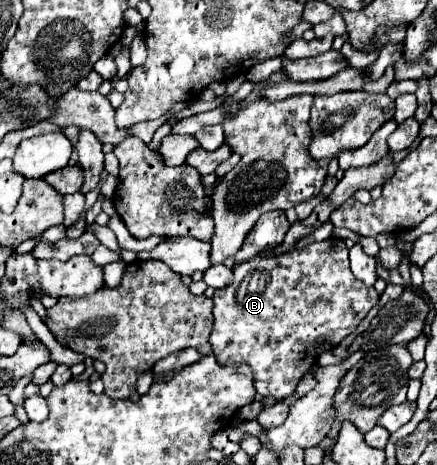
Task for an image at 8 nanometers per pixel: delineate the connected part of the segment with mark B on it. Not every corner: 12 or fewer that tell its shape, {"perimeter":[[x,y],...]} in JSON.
{"perimeter":[[330,238],[234,266],[218,364],[284,400],[378,304]]}

